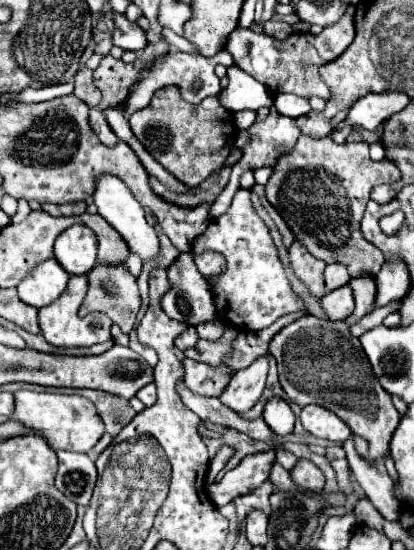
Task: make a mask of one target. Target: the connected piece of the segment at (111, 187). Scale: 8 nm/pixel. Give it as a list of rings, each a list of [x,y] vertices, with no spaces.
[[[101,176],[97,180],[97,190],[95,190],[93,198],[95,198],[99,214],[121,234],[121,238],[129,244],[131,254],[137,254],[141,258],[141,262],[147,262],[147,260],[153,260],[153,258],[159,256],[161,246],[159,246],[159,238],[157,238],[155,228],[147,224],[143,206],[135,200],[135,196],[129,192],[129,188],[119,178]]]

